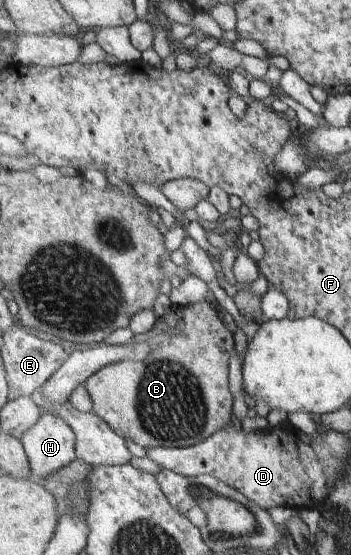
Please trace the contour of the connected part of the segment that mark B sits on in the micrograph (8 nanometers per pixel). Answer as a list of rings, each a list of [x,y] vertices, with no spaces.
[[[208,302],[188,306],[171,305],[168,312],[158,318],[151,332],[136,335],[134,341],[150,342],[156,348],[142,362],[122,360],[102,368],[85,384],[92,398],[93,412],[116,434],[126,441],[134,440],[142,448],[152,450],[158,447],[188,447],[200,444],[218,430],[234,425],[232,404],[235,397],[230,388],[234,336],[224,326],[217,307],[212,308]]]

